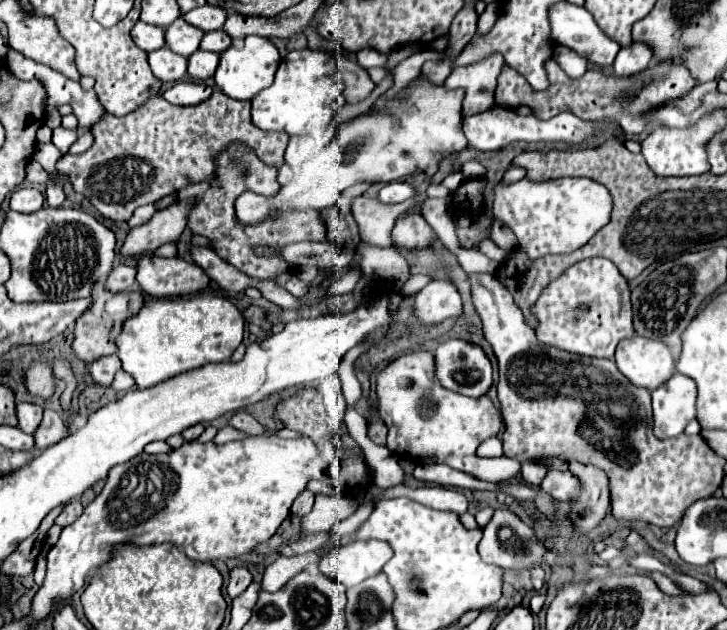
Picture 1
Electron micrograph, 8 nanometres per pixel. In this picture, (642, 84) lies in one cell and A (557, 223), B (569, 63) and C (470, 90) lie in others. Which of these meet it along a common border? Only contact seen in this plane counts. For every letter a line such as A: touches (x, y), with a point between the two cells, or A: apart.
A: apart
B: touches (565, 72)
C: touches (496, 85)

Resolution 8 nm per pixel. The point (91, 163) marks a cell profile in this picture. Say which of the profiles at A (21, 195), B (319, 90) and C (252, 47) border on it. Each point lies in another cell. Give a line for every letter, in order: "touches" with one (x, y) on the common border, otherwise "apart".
A: apart
B: touches (261, 128)
C: touches (230, 97)

